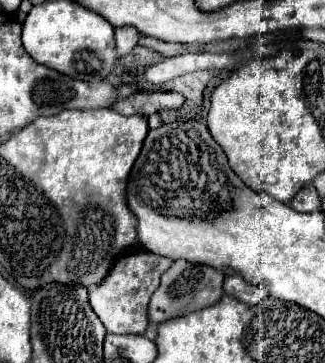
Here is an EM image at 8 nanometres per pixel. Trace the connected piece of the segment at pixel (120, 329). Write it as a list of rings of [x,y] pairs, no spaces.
[[[149,251],[131,253],[131,255],[121,257],[115,263],[115,267],[109,271],[105,281],[97,289],[89,291],[91,309],[97,313],[97,317],[101,319],[101,323],[105,325],[109,333],[115,333],[115,335],[145,333],[149,325],[149,319],[147,319],[149,299],[159,287],[159,279],[169,269],[169,265],[171,265],[171,259],[149,253]]]

